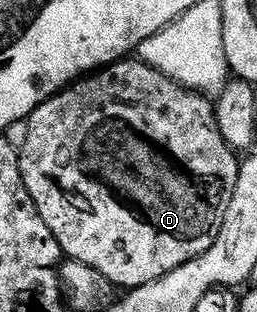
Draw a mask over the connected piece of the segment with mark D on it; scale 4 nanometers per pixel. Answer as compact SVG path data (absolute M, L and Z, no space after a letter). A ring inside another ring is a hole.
M139 59L113 61L111 65L76 78L71 85L65 85L63 89L51 93L45 101L38 103L38 107L34 107L34 111L26 118L26 135L18 147L18 156L22 183L26 183L26 191L30 199L34 199L38 215L42 215L42 223L46 223L54 239L58 239L61 254L65 258L94 267L99 273L106 275L113 286L124 285L125 290L150 283L166 275L166 271L174 271L174 267L194 259L202 251L206 251L210 243L214 243L222 227L222 215L226 215L226 203L230 203L230 195L234 191L234 183L240 170L237 154L227 145L216 126L213 102L205 94L180 85L162 71Z

